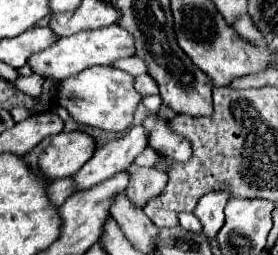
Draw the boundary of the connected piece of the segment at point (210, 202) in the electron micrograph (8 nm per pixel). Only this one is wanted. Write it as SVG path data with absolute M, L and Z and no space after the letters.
M218 188L202 196L202 200L196 206L196 216L202 220L202 232L206 236L216 236L218 230L224 226L224 208L230 202L230 190Z

